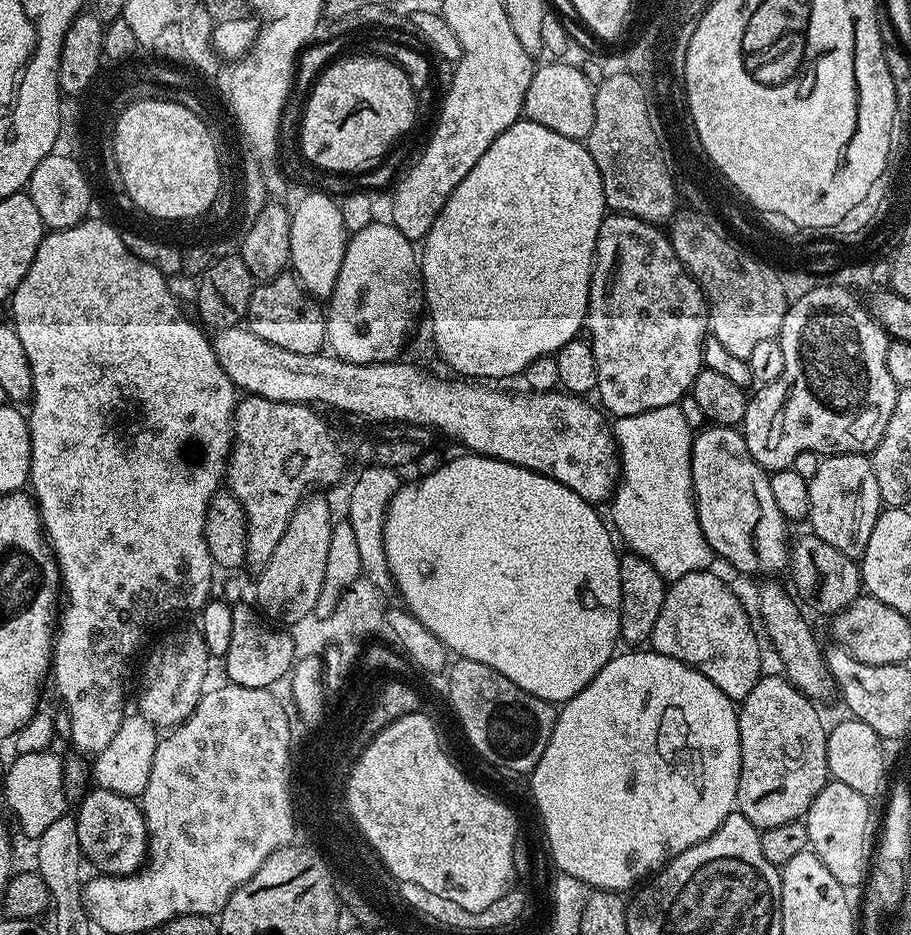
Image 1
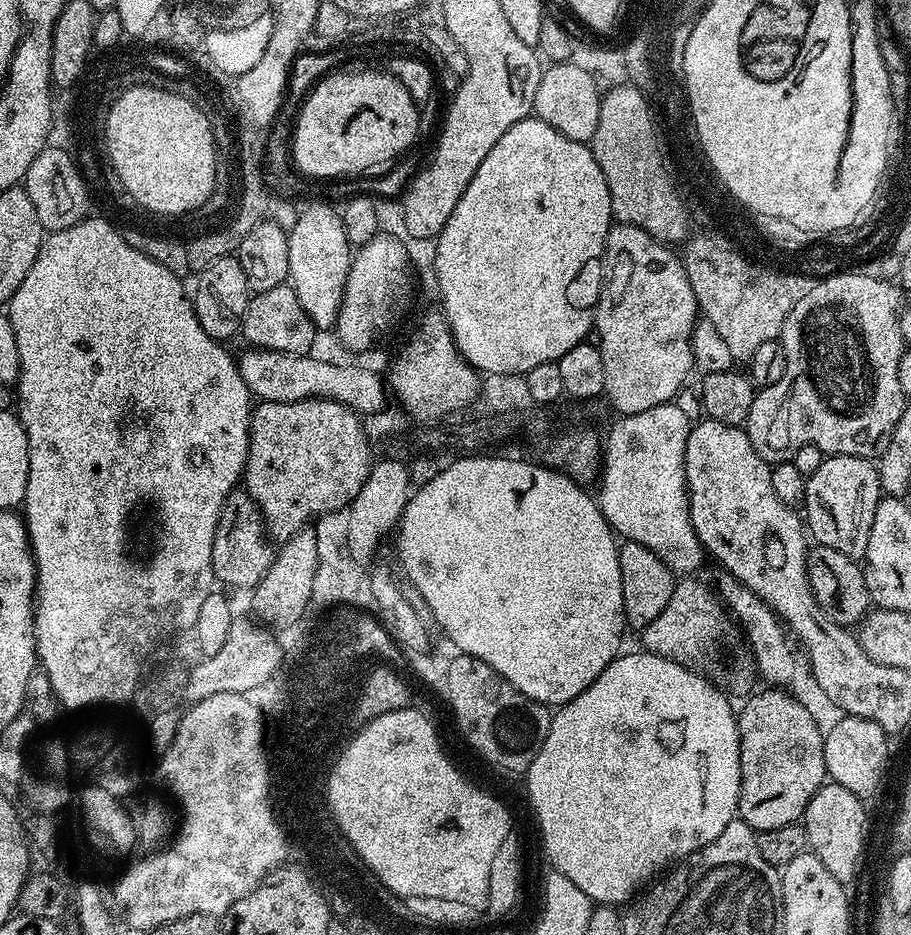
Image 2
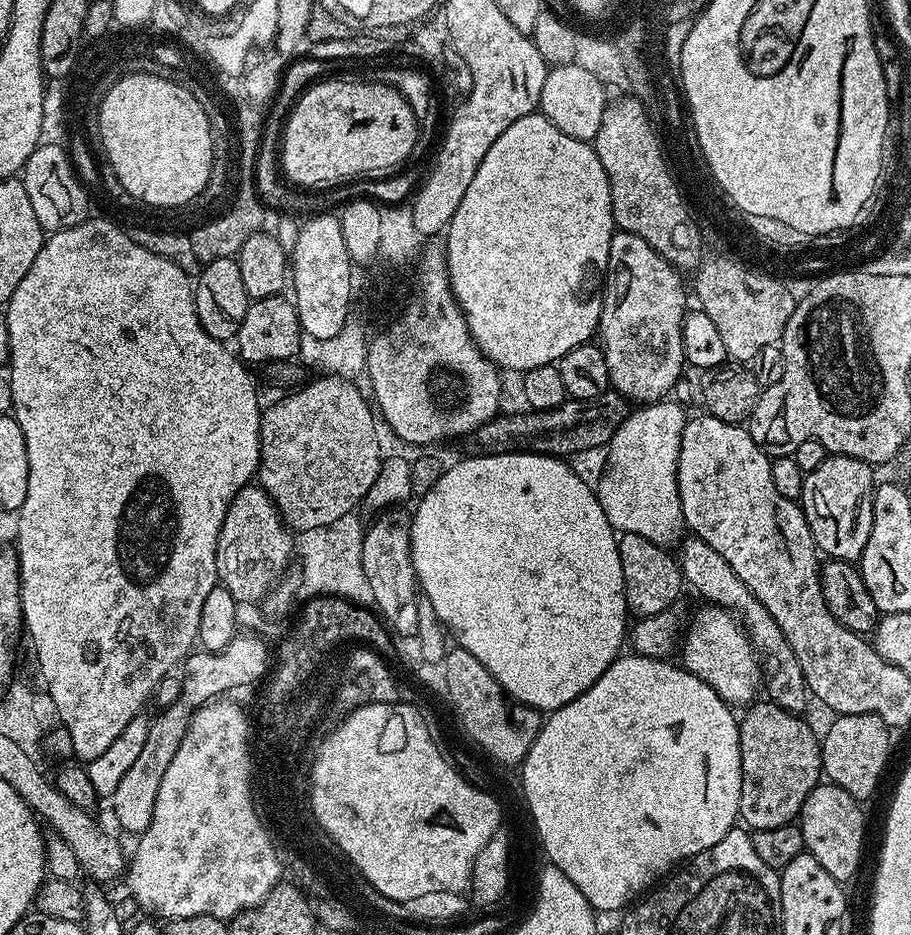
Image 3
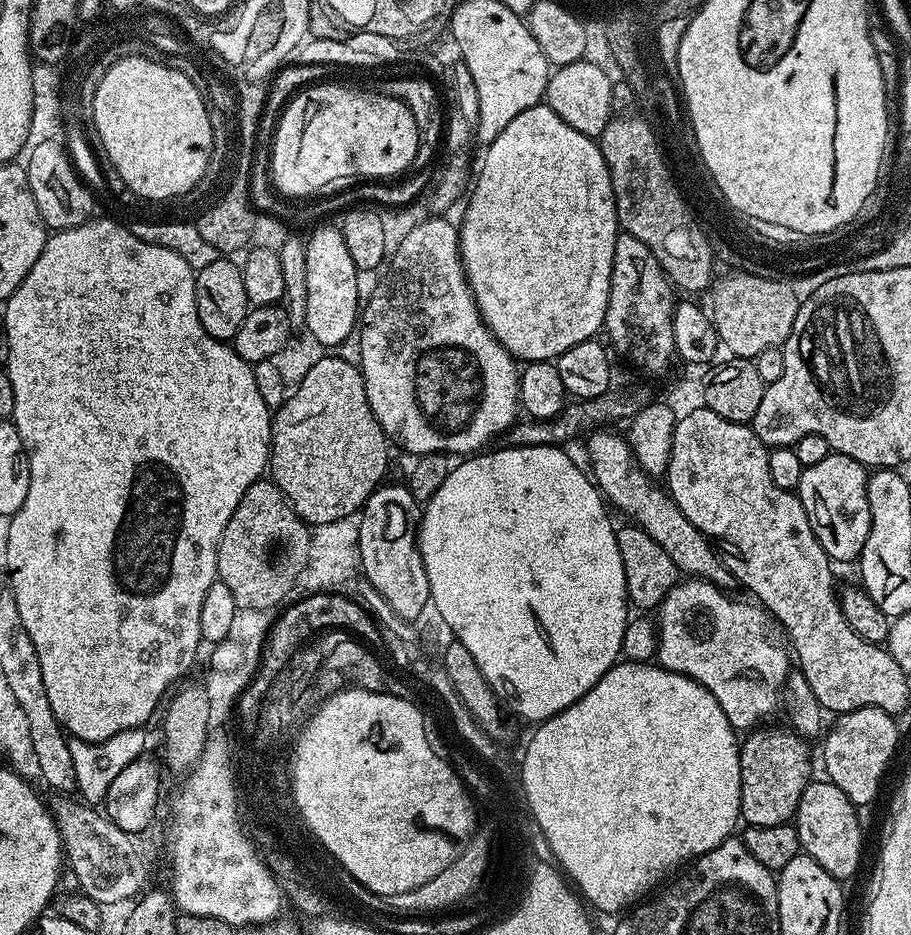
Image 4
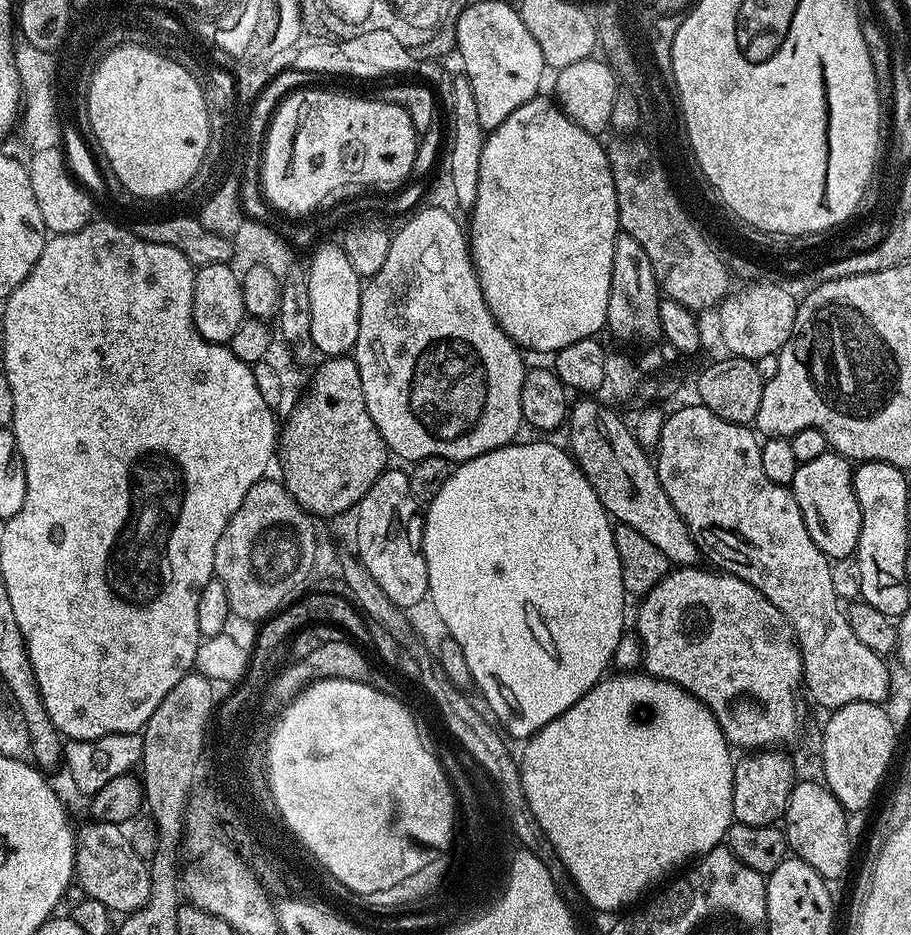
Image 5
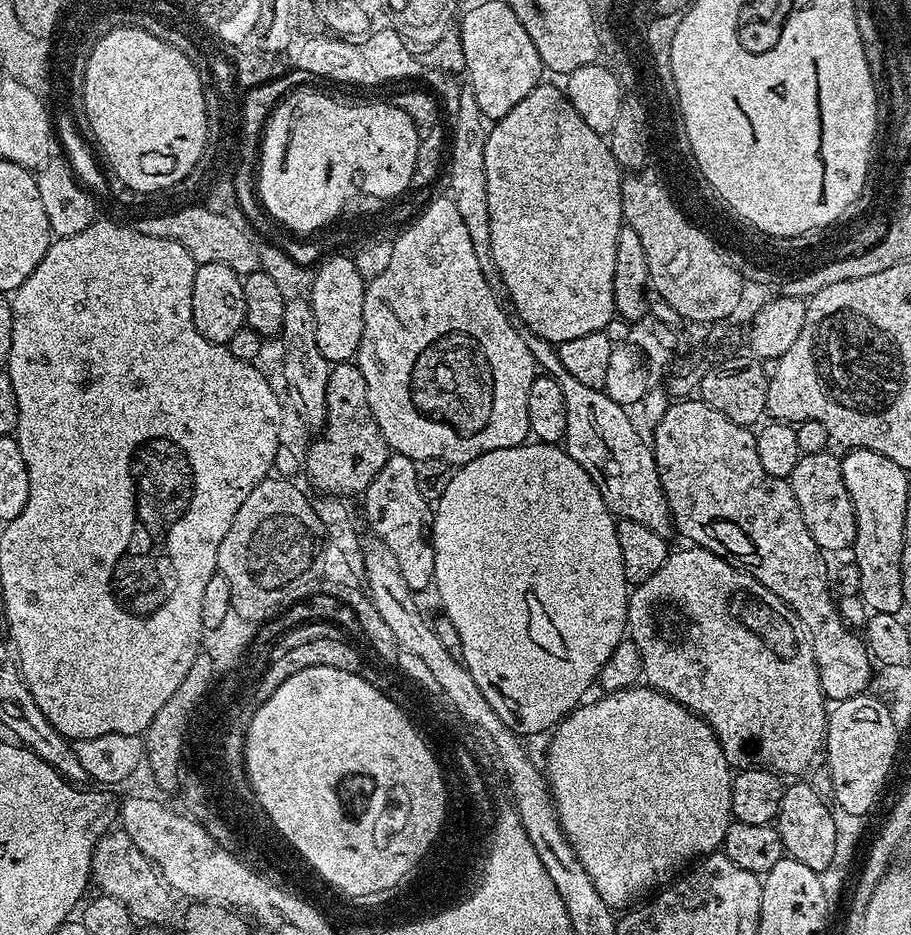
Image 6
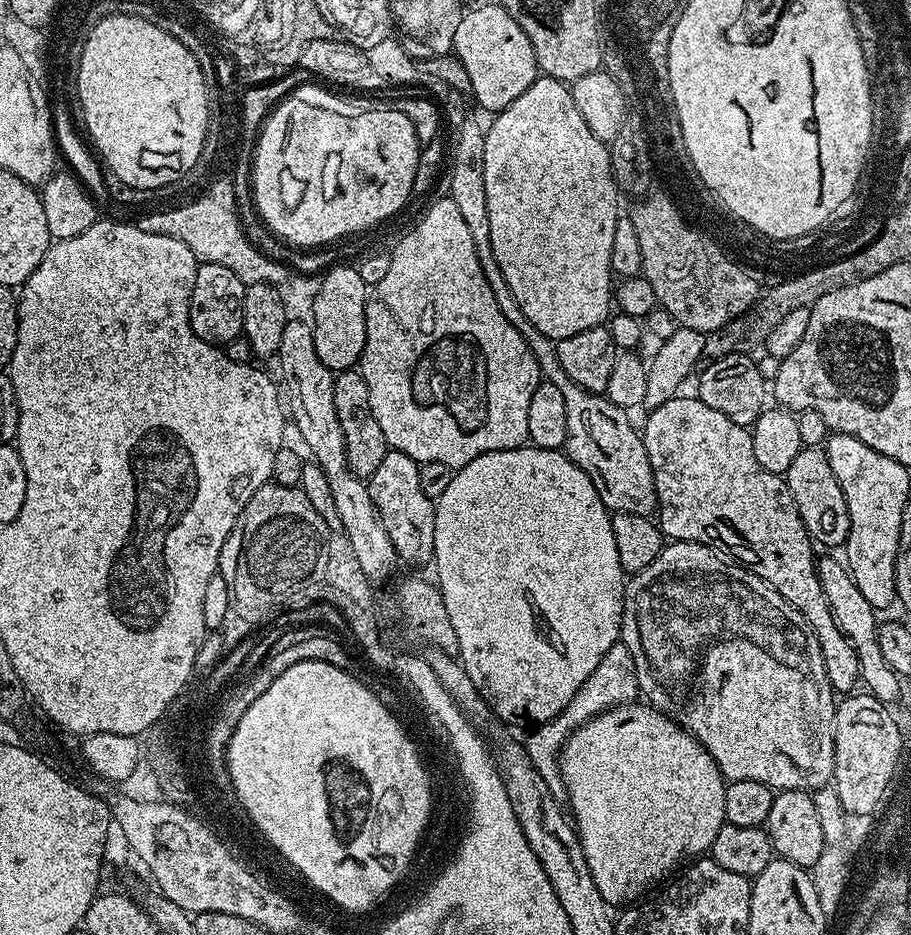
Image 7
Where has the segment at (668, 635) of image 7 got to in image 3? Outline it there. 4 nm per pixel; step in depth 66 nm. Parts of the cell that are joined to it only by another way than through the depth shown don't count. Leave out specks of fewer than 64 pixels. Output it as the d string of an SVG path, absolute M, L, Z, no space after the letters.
M715 606L703 607L693 614L692 621L686 624L683 629L682 647L678 652L678 656L681 656L679 659L682 661L682 666L686 671L692 672L698 678L706 681L729 706L737 706L736 704L751 705L757 699L756 691L759 690L760 692L762 688L761 657L749 640L744 625L732 612Z

